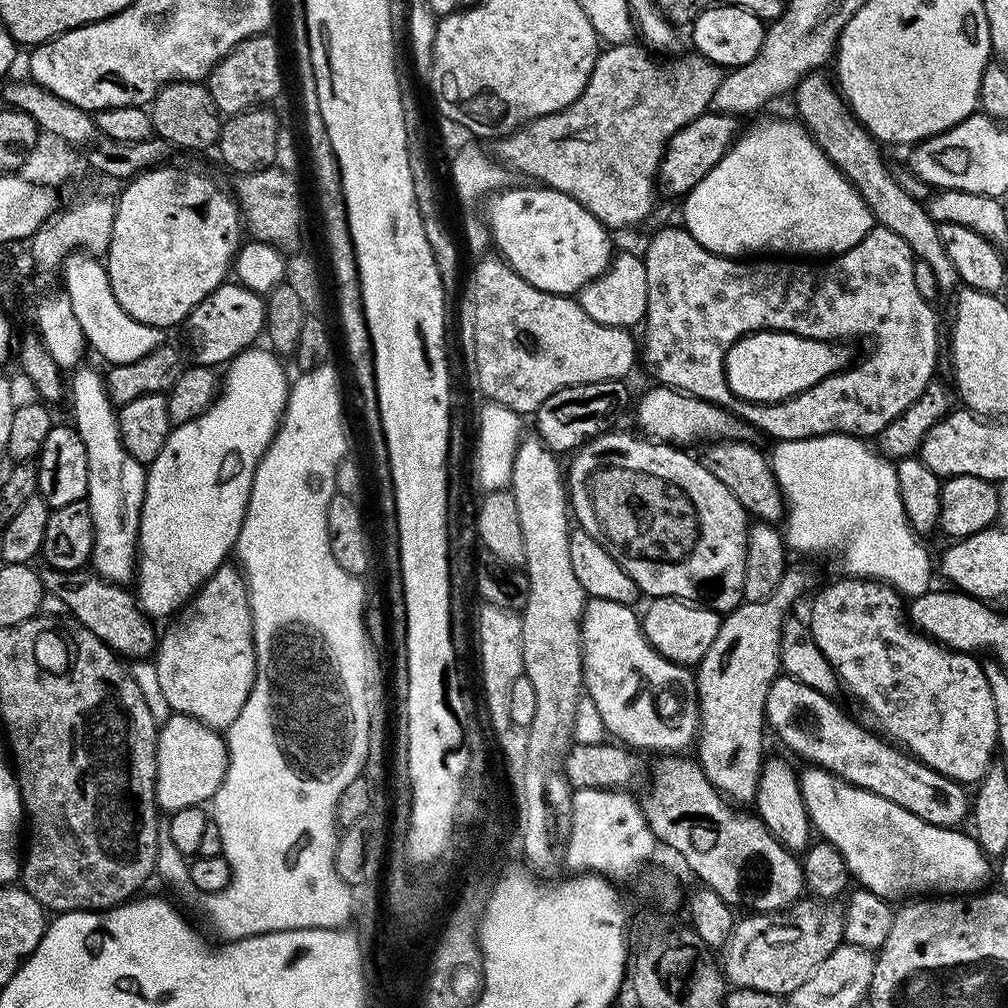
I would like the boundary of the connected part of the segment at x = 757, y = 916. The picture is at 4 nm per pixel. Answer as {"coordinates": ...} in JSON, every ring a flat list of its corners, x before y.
{"coordinates":[[801,898,789,908,780,912,757,912,744,914,733,923,728,939,719,949,718,967,727,983,732,988,745,988,746,990,758,990,766,994,774,994,781,998,792,995,810,974,834,950,844,943,844,909,839,903,825,902,823,899]]}

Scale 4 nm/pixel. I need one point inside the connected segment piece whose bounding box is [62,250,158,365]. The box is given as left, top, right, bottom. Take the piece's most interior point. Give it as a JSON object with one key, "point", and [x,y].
{"point":[116,337]}

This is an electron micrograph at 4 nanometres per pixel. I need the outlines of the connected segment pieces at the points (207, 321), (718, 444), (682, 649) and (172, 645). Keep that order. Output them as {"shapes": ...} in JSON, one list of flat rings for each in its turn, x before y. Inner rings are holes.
{"shapes":[[[239,282,219,284,206,299,194,306,182,325,182,331,188,335,188,348,192,351,191,363,196,366,224,366,240,352,253,347,266,328,265,303,261,293,252,292]],[[718,440,709,443,705,447,708,449,705,450,704,456,702,455,702,463,712,471,714,478,718,478,718,482,722,482,722,486,726,486,726,490,730,490,730,494,734,494,734,498,738,498,749,517,775,525,783,521,786,515,784,497,776,484,769,457,765,453,763,456,758,449,751,448,752,446,742,440]],[[658,596,647,601,648,609,642,612,644,637,667,660,675,664,696,666,713,645,718,635,721,613,712,608,705,608,695,602,676,600,673,596]],[[225,562,221,568,214,570,214,574,210,574,208,581,196,591,191,601,171,617,170,623,172,625,165,632,162,632,162,635,159,637,158,647,154,653,154,663,158,672,159,685,162,686,163,697,169,702,172,712,186,714,190,718,202,722,208,728,215,728,217,730,228,729,234,722,234,718,238,718,242,706,246,706,246,698,250,698,250,690,256,681,256,647,252,637,252,611,248,601,248,585,244,583,243,572,240,571,235,563]]]}

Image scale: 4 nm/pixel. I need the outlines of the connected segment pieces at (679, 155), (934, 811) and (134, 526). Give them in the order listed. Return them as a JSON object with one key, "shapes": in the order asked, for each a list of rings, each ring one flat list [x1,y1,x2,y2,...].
{"shapes":[[[709,110,673,134,664,148,664,157,660,159,659,195,664,198,687,196,689,190,718,164,735,143,740,130,738,124,739,121,735,116]],[[780,674,769,686,769,692,766,694,764,718,769,729,776,731,776,736,793,752,796,756,808,760,809,765,824,768,832,772,839,778,845,780,848,784,853,784,855,788,865,788,868,792,878,794,898,806,902,810,910,810,918,818,922,818,926,823,933,824,939,828,959,829,960,824,969,819,970,816,970,796,966,793,965,785,952,780,949,776,936,772,930,766,926,766,922,761,917,760,915,756,891,743,886,744,879,740,872,733,852,720,847,720,837,701,830,696,823,696,816,688,802,686,794,678]],[[77,367,71,373,70,400,72,396,72,416,76,419,75,430,86,446,88,463,86,499,90,518,94,522,94,546,90,564,100,579,124,586,133,579,134,565,138,560,140,511,144,505,148,473,145,465,139,464,125,450,120,440,118,412,104,389,104,376,92,368,84,367]]]}

